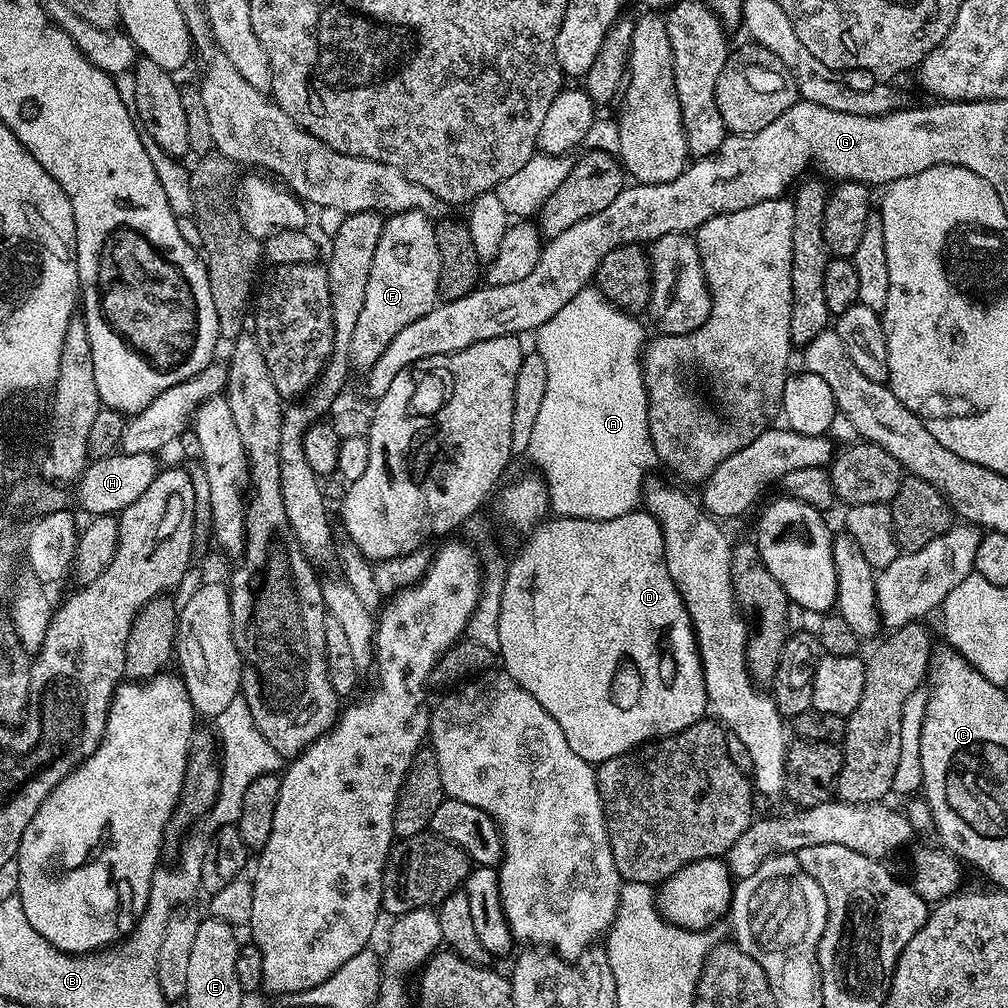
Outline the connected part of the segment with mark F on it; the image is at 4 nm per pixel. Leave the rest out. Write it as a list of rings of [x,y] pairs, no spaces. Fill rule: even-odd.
[[[398,212],[389,215],[385,219],[382,238],[378,238],[378,250],[374,250],[374,263],[370,266],[370,282],[366,282],[366,302],[362,302],[362,314],[358,314],[358,327],[354,330],[354,342],[352,343],[350,360],[355,367],[357,364],[361,370],[372,368],[374,362],[378,362],[378,358],[382,358],[382,352],[390,346],[390,342],[394,342],[394,338],[398,338],[398,334],[402,334],[402,330],[406,330],[406,326],[410,326],[410,322],[418,322],[418,318],[422,318],[422,314],[426,314],[431,308],[436,307],[440,291],[440,254],[435,234],[436,224],[422,212]]]

